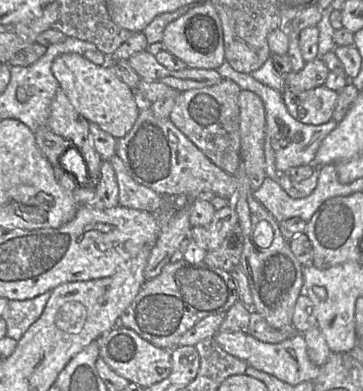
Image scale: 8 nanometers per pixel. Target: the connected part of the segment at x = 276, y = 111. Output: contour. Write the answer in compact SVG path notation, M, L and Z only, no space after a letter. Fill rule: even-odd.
M226 61L216 70L223 78L231 79L237 83L242 90L250 90L256 93L261 97L265 105L267 137L264 146L264 152L266 175L268 178L271 178L272 180L279 183L280 173L283 173L292 167L313 163L321 143L327 137L327 135L331 133L339 124L337 121L331 119L327 123L320 125L305 124L299 122L288 112L283 99L283 93L260 83L254 79L251 74L237 72ZM280 136L284 139L287 139L288 144L286 147L281 148L274 153L270 141L273 141Z

